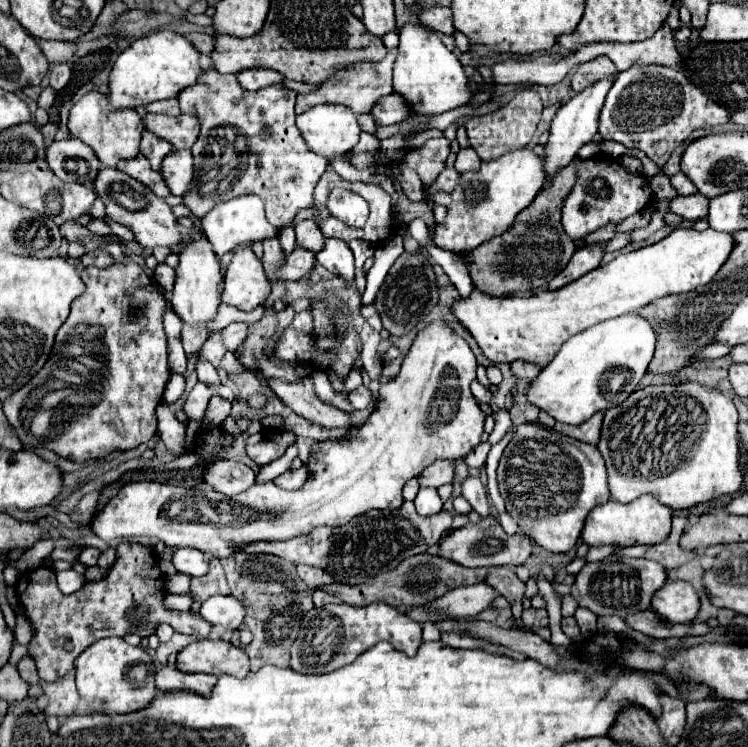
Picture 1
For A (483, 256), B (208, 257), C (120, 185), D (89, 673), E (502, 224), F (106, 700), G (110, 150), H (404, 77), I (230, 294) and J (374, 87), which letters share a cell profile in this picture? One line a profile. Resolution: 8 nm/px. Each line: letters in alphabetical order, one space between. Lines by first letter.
A
B
C
D F
E
G
H
I
J

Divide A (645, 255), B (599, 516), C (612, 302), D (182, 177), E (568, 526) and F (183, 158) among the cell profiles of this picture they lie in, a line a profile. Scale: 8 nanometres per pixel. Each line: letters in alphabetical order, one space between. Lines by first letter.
A C
B
D F
E

